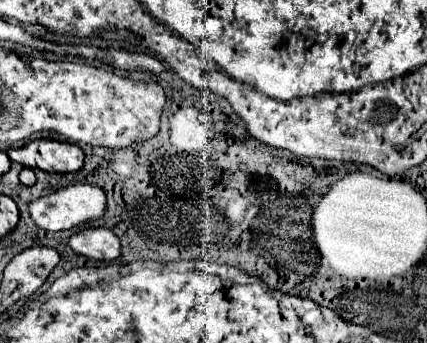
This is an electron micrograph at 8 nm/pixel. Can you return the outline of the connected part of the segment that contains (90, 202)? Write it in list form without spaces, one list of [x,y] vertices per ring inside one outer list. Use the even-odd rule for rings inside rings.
[[[83,183],[63,187],[51,195],[39,197],[29,203],[31,219],[35,221],[37,227],[41,227],[45,231],[63,231],[63,229],[77,227],[81,223],[89,223],[93,219],[99,219],[103,215],[103,211],[105,211],[105,191],[101,187],[83,185]]]

